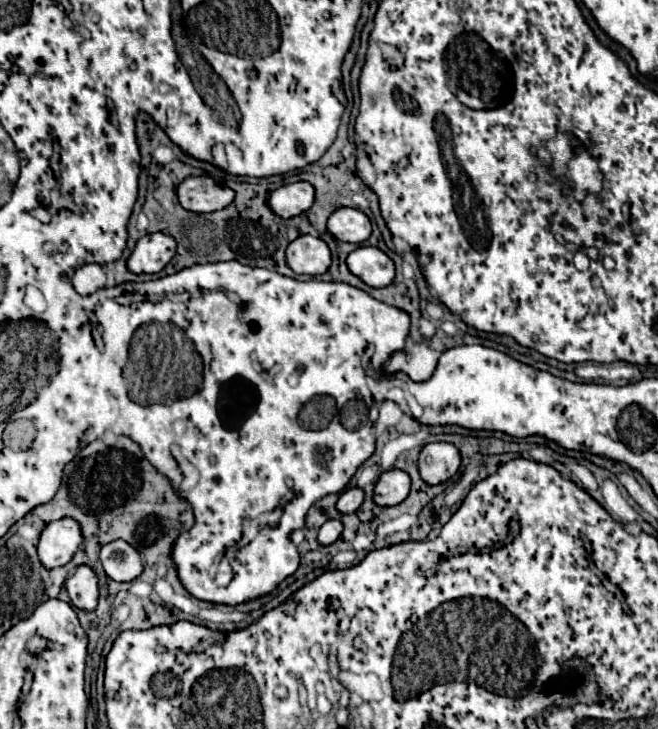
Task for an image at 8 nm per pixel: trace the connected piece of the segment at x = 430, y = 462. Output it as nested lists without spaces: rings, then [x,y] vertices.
[[[429,443],[421,449],[417,465],[421,479],[427,485],[439,485],[449,481],[457,473],[461,457],[457,447],[451,443]]]

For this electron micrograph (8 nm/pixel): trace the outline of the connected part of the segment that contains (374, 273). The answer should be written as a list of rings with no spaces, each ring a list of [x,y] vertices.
[[[357,247],[349,253],[347,267],[369,287],[387,287],[395,277],[393,261],[377,247]]]

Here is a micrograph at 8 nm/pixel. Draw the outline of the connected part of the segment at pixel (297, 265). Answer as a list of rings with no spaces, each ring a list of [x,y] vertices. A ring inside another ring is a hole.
[[[301,235],[287,247],[287,265],[299,275],[321,275],[331,265],[331,253],[325,241]]]

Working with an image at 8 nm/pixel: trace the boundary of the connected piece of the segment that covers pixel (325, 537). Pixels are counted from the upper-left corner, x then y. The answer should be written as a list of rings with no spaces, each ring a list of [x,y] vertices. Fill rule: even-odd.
[[[335,519],[327,521],[327,523],[319,529],[319,535],[317,535],[319,545],[323,545],[323,547],[325,547],[325,545],[335,543],[335,541],[339,539],[339,535],[341,535],[341,529],[343,529],[341,521],[335,521]]]

